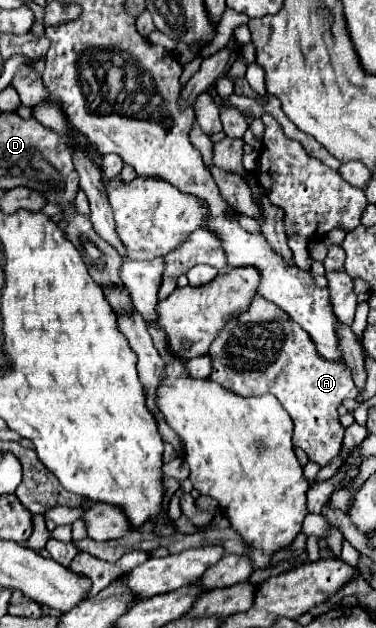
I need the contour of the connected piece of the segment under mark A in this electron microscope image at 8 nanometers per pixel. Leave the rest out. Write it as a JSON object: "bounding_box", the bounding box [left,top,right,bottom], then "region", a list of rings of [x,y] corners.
{"bounding_box":[210,294,358,466],"region":[[[256,294],[248,312],[232,318],[216,336],[210,356],[214,368],[210,380],[240,396],[274,394],[280,400],[294,422],[292,444],[302,448],[310,462],[326,466],[340,454],[346,428],[340,424],[338,406],[342,400],[358,396],[352,372],[346,362],[322,360],[312,338],[274,302]]]}

